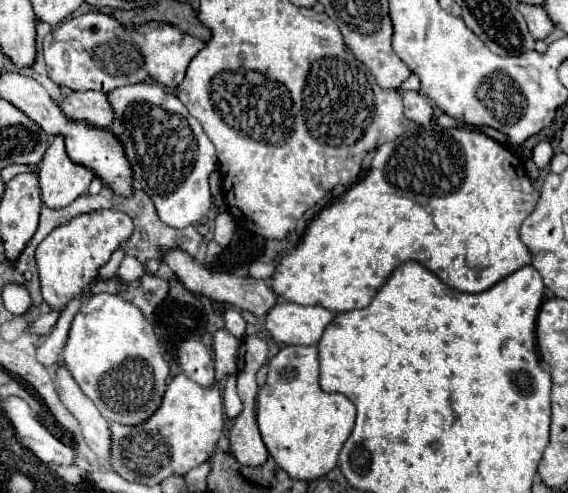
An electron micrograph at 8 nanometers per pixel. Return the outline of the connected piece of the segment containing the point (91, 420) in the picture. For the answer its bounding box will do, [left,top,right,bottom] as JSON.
[55,364,109,458]

